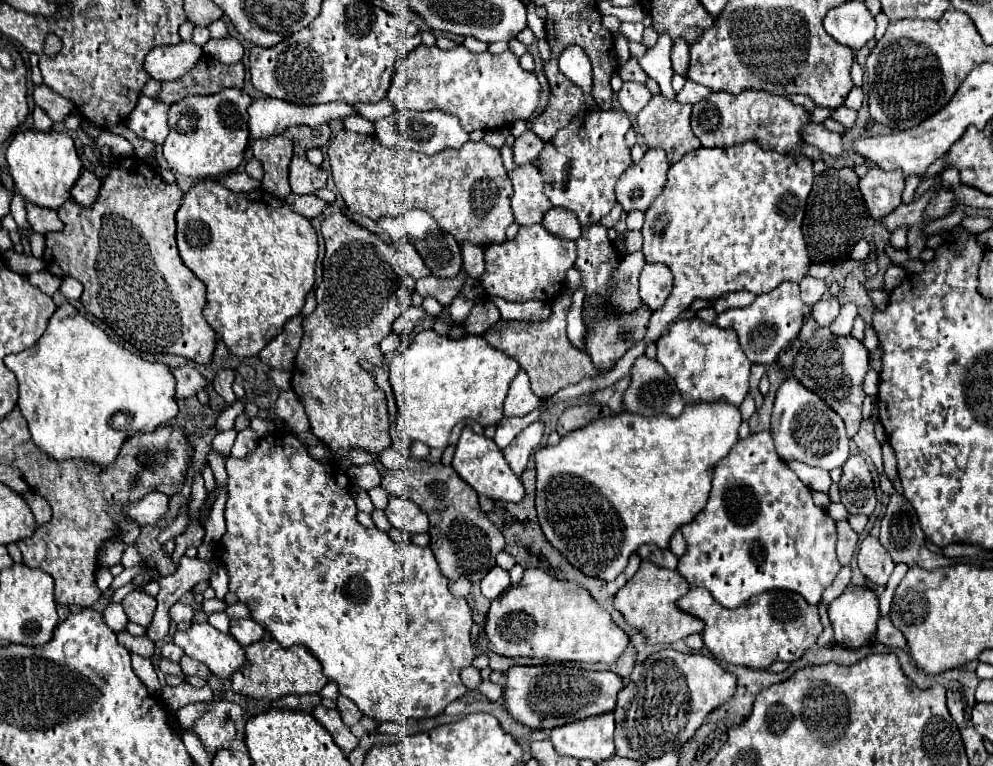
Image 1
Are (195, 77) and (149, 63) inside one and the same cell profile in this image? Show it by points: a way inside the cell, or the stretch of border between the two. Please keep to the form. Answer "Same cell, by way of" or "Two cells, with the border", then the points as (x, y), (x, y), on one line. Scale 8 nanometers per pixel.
Two cells, with the border (162, 82), (182, 78), (184, 74), (188, 73), (188, 70), (191, 70), (200, 61), (200, 58), (202, 57), (203, 53)

